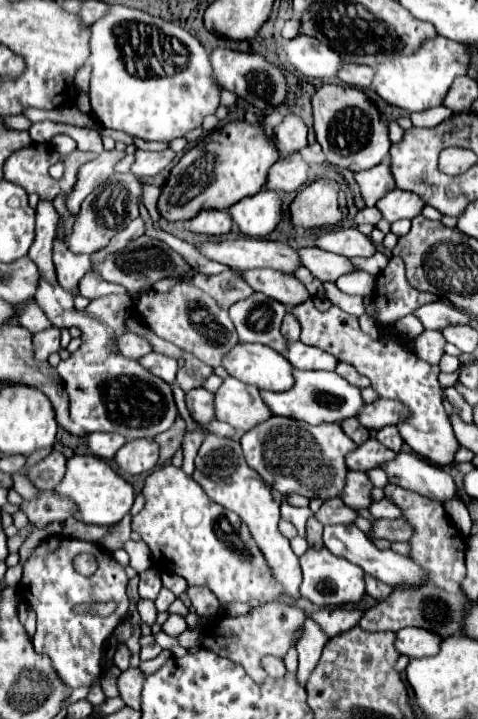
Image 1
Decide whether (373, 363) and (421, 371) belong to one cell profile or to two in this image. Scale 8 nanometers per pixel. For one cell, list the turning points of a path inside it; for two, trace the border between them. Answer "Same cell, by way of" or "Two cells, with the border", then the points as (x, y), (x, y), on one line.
Same cell, by way of (397, 362)

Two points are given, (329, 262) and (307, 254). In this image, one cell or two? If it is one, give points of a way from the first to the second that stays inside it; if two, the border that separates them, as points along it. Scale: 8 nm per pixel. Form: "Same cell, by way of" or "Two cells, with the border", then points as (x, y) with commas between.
Same cell, by way of (317, 263)

